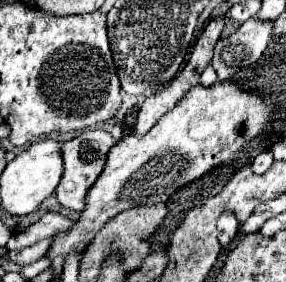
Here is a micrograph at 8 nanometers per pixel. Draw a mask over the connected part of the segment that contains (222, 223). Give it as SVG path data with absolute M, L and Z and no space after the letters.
M224 211L218 217L216 229L218 229L218 241L220 241L220 245L228 245L234 239L236 231L238 231L238 219L236 219L236 215L232 211Z

